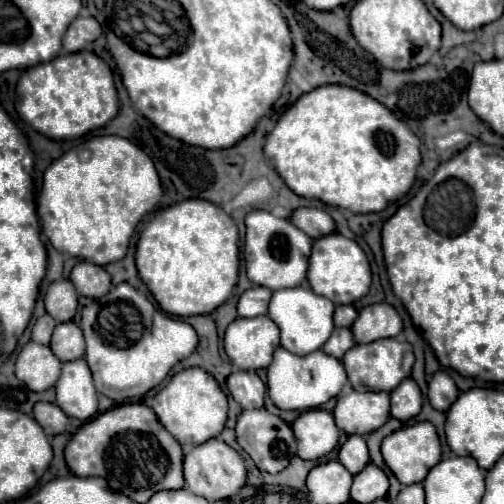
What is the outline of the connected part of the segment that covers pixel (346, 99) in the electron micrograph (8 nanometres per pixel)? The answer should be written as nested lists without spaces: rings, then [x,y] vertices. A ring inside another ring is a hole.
[[[326,84],[300,96],[298,102],[278,118],[274,130],[266,136],[264,154],[298,196],[346,208],[354,214],[368,214],[386,210],[412,188],[420,164],[420,140],[384,104],[368,94],[348,86]]]

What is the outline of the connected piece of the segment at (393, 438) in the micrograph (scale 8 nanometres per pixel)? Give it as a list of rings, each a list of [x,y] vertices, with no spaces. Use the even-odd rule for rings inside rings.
[[[416,422],[412,426],[404,426],[404,428],[396,430],[394,434],[384,438],[382,456],[388,464],[388,468],[394,472],[394,476],[402,484],[422,482],[426,478],[426,472],[430,472],[430,468],[434,468],[434,464],[438,464],[438,460],[442,458],[442,448],[440,448],[436,428],[430,422]]]

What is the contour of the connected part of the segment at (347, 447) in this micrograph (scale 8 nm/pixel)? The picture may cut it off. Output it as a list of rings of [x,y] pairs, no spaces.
[[[350,436],[344,446],[340,448],[338,460],[342,462],[342,466],[350,472],[350,474],[358,474],[362,472],[362,468],[366,464],[370,464],[370,456],[368,456],[368,448],[362,436]]]

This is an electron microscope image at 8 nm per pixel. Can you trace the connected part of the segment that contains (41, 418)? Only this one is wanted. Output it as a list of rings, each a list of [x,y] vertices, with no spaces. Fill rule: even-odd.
[[[38,402],[34,406],[34,420],[44,428],[48,436],[66,432],[68,422],[70,422],[68,416],[56,404],[50,404],[50,402]]]

